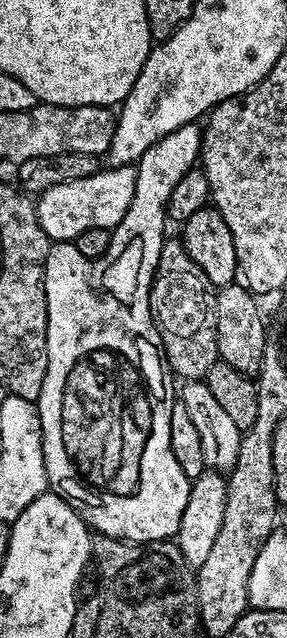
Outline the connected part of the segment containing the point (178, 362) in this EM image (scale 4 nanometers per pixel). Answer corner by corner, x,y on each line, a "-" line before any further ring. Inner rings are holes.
164,240
159,256
159,266
151,284
151,315
155,319
155,326
163,340
163,356
166,357
170,372
176,378
183,377
187,381
198,381
206,378
209,367
219,360
217,347
217,307
215,306
216,286
211,280
189,259
189,251
185,251
182,240

